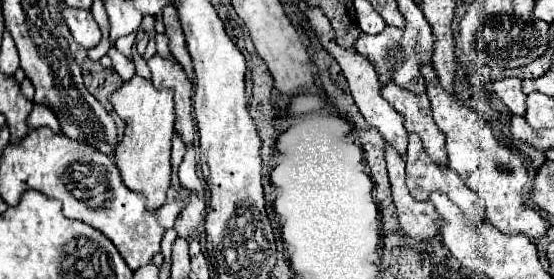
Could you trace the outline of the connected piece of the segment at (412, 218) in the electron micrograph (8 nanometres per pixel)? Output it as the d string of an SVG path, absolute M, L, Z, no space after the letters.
M392 146L384 148L386 152L386 162L388 162L388 174L390 174L390 184L392 184L392 196L394 204L398 210L398 220L402 226L402 232L418 238L418 240L430 240L438 234L438 224L436 224L436 210L430 202L420 202L412 198L406 186L406 162L402 154L396 154Z

